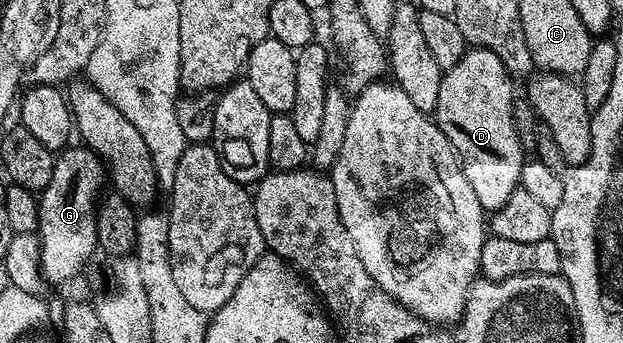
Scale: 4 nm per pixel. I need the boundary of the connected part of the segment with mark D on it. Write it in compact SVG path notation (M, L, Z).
M468 48L467 54L457 63L457 67L446 70L441 79L441 91L437 95L437 107L433 120L439 130L449 139L449 143L459 156L459 166L465 171L465 179L473 186L484 211L494 211L505 207L509 195L520 188L519 176L523 170L525 150L513 123L513 103L517 90L513 86L513 78L507 69L488 49Z

